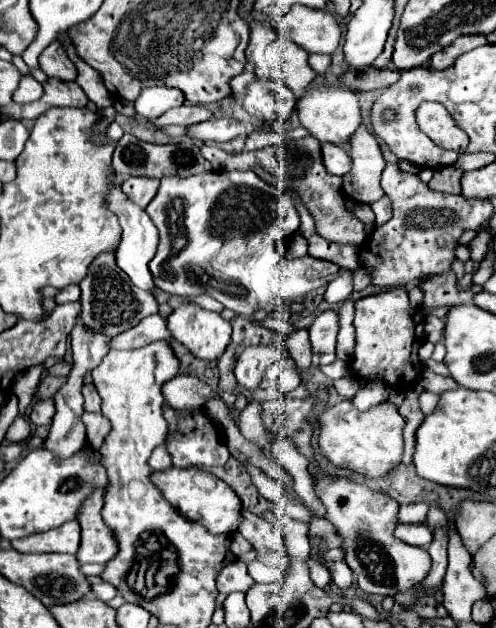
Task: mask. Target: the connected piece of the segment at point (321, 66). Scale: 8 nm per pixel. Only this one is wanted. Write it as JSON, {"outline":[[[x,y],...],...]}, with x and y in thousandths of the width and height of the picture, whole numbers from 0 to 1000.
{"outline":[[[627,84],[623,88],[623,104],[635,110],[635,116],[655,116],[659,113],[659,107],[663,107],[663,97],[667,97],[667,91],[663,88],[635,88],[635,84]]]}

